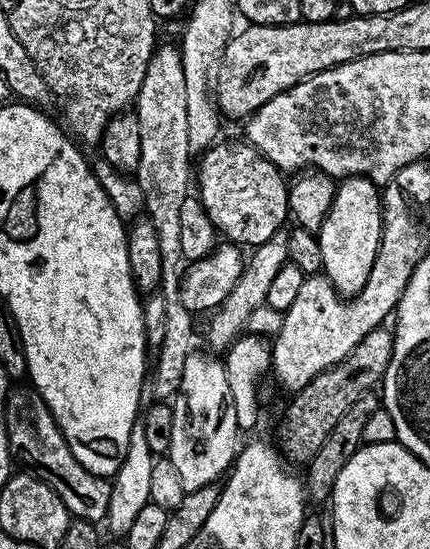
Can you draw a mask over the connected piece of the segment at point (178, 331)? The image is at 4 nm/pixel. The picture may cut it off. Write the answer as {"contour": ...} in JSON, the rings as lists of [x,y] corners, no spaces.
{"contour":[[[158,46],[147,65],[147,73],[143,77],[143,85],[135,100],[135,114],[139,117],[139,165],[135,178],[139,189],[143,189],[145,215],[155,225],[155,233],[159,233],[159,253],[163,257],[163,277],[159,293],[165,299],[166,330],[163,343],[157,348],[155,373],[151,375],[153,395],[163,401],[172,400],[180,390],[183,369],[186,368],[187,357],[192,354],[194,314],[183,305],[181,297],[181,281],[187,270],[186,259],[179,249],[179,233],[183,230],[183,220],[179,218],[179,209],[183,201],[191,193],[191,167],[189,171],[189,142],[187,141],[187,81],[183,81],[183,61],[180,50],[176,46]]]}

